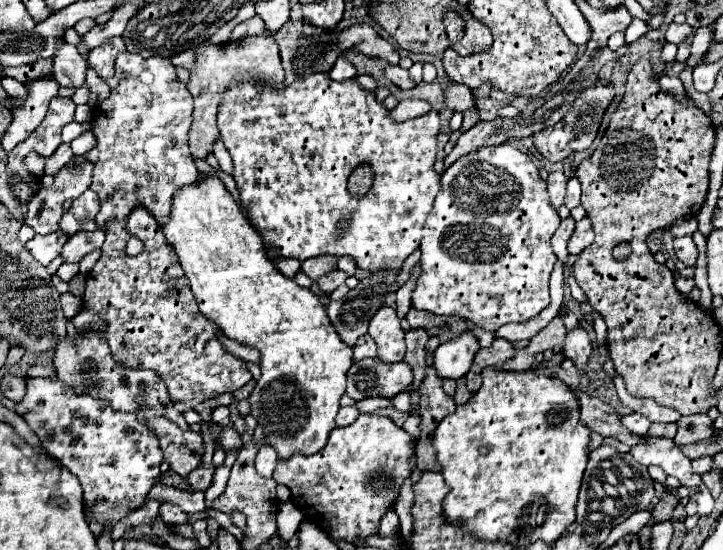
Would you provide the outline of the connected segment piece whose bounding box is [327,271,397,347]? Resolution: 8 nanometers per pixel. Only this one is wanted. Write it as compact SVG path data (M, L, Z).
M385 271L381 275L369 275L339 301L329 301L327 315L339 337L349 347L355 347L357 339L367 333L369 321L373 319L375 311L385 305L387 287L395 279L397 271L393 271L393 275L385 275Z

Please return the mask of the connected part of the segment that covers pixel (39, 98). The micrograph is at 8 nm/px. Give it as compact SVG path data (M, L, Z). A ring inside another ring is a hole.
M51 77L47 79L37 79L27 83L27 99L11 99L11 105L7 107L13 115L11 125L7 127L5 135L1 137L3 149L9 153L15 145L25 141L43 121L47 113L47 105L53 97L57 97L59 83Z

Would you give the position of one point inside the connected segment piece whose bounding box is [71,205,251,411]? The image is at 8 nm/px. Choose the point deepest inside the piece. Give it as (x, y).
(154, 323)

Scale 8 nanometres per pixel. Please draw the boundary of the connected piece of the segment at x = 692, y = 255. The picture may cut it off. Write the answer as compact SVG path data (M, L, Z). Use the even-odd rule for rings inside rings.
M691 237L675 239L675 253L677 253L679 261L683 261L689 267L693 267L695 261L697 261L697 247L695 247L695 243L693 243Z

